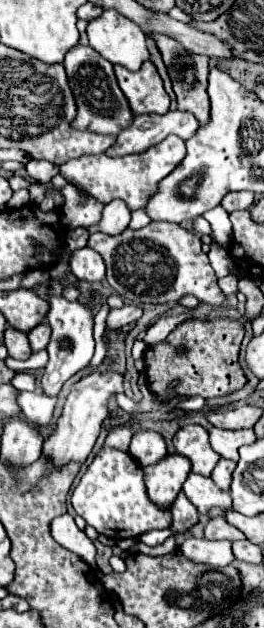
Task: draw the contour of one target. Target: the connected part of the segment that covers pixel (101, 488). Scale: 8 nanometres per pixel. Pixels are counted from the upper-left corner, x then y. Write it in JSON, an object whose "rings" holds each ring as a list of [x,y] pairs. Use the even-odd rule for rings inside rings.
{"rings":[[[104,446],[86,468],[80,484],[72,494],[72,506],[88,526],[96,528],[98,534],[104,534],[112,540],[138,538],[148,530],[168,528],[172,524],[170,510],[160,508],[148,498],[140,464],[128,452],[110,446]]]}

